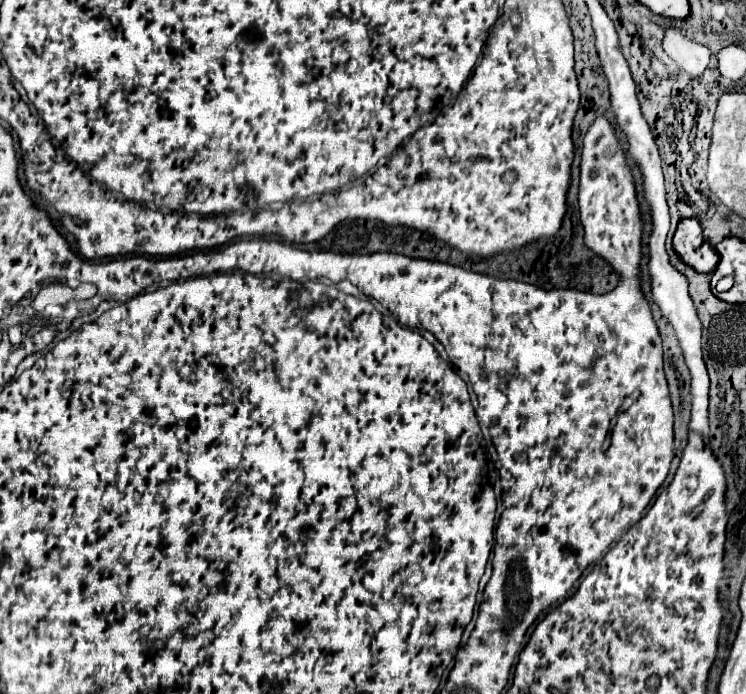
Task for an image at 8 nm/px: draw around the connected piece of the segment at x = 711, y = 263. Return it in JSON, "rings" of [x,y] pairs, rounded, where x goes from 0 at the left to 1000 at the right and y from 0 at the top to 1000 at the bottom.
{"rings":[[[917,314],[903,337],[903,357],[909,369],[933,392],[952,395],[962,380],[962,363],[941,337],[941,326],[930,314]]]}

